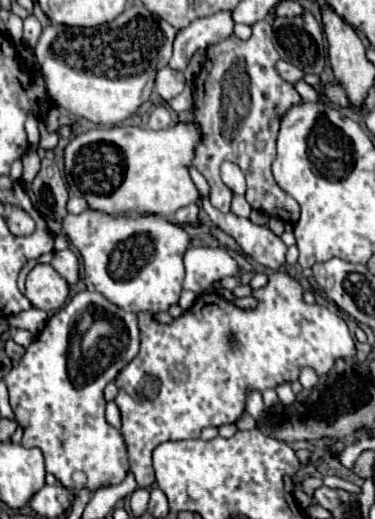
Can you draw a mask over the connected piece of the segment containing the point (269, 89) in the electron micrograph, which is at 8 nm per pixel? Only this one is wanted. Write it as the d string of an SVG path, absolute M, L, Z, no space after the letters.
M266 20L256 22L252 26L252 36L244 42L236 36L230 36L206 48L206 66L202 66L198 74L198 100L194 106L194 118L202 126L204 140L196 150L194 166L212 186L210 202L218 210L230 210L232 192L220 178L220 164L230 160L246 174L248 202L254 210L262 210L268 216L296 224L300 206L274 182L270 170L276 158L276 136L280 130L280 120L292 106L302 104L294 84L286 82L278 74L278 60L278 52L272 46L272 26Z

